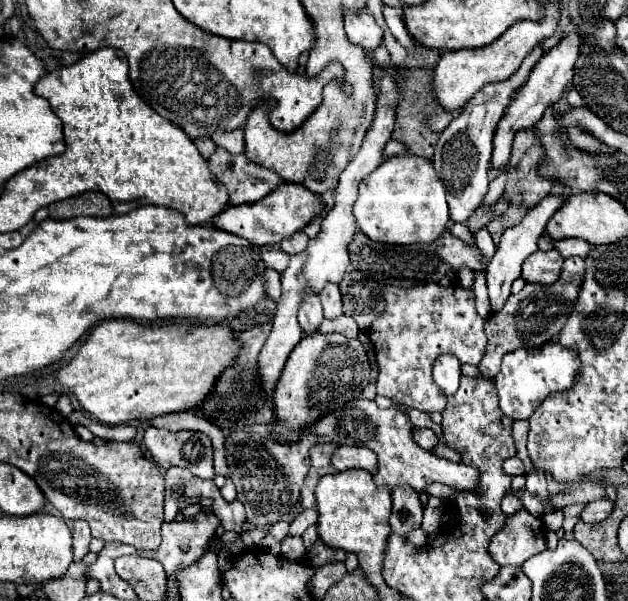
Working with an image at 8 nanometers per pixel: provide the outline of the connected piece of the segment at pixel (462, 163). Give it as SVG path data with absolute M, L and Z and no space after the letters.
M535 46L531 50L531 54L523 60L521 68L505 82L493 82L493 84L485 84L485 88L481 88L481 92L477 92L469 104L465 104L463 112L443 130L437 146L435 146L435 156L433 156L433 164L437 170L437 176L443 180L445 188L447 188L447 204L449 204L449 214L455 222L465 222L483 202L485 194L487 194L487 186L489 186L489 160L491 160L491 140L495 134L495 128L501 120L501 116L505 114L505 108L511 102L513 90L519 90L523 86L523 82L527 80L531 68L539 62L539 58L543 56L543 48Z

